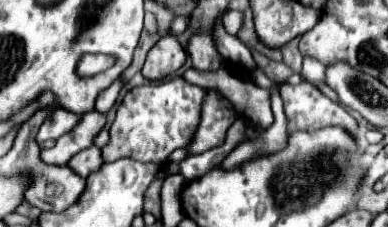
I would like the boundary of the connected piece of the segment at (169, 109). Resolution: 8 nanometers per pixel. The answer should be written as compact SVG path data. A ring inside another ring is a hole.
M175 77L159 85L133 87L117 109L117 117L109 131L111 141L101 149L103 159L117 161L127 157L135 161L163 163L169 153L189 143L189 135L193 135L193 127L197 127L197 115L201 115L199 109L203 97L203 87L189 85L183 77Z

